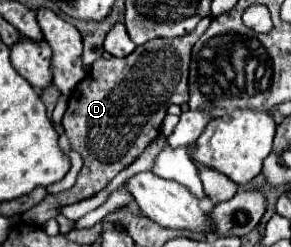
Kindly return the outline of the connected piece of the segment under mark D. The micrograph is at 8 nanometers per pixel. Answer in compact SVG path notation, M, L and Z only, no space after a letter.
M203 17L199 25L183 37L151 39L127 57L97 59L93 63L91 73L71 91L63 117L65 135L69 137L71 149L81 155L83 167L71 189L47 195L39 205L25 211L25 223L41 227L45 221L59 215L57 209L61 205L71 205L95 195L143 153L143 149L159 135L167 107L173 103L187 103L191 49L201 33L207 31L211 19L213 17Z

